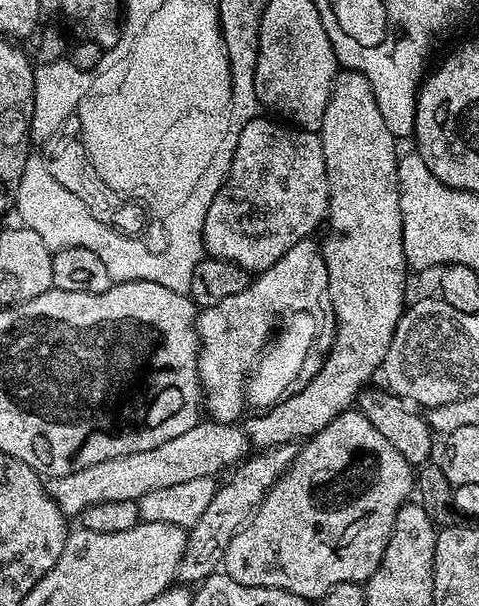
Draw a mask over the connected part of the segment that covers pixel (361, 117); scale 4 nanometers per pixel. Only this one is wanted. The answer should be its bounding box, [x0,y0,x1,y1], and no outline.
[244,69,408,450]

